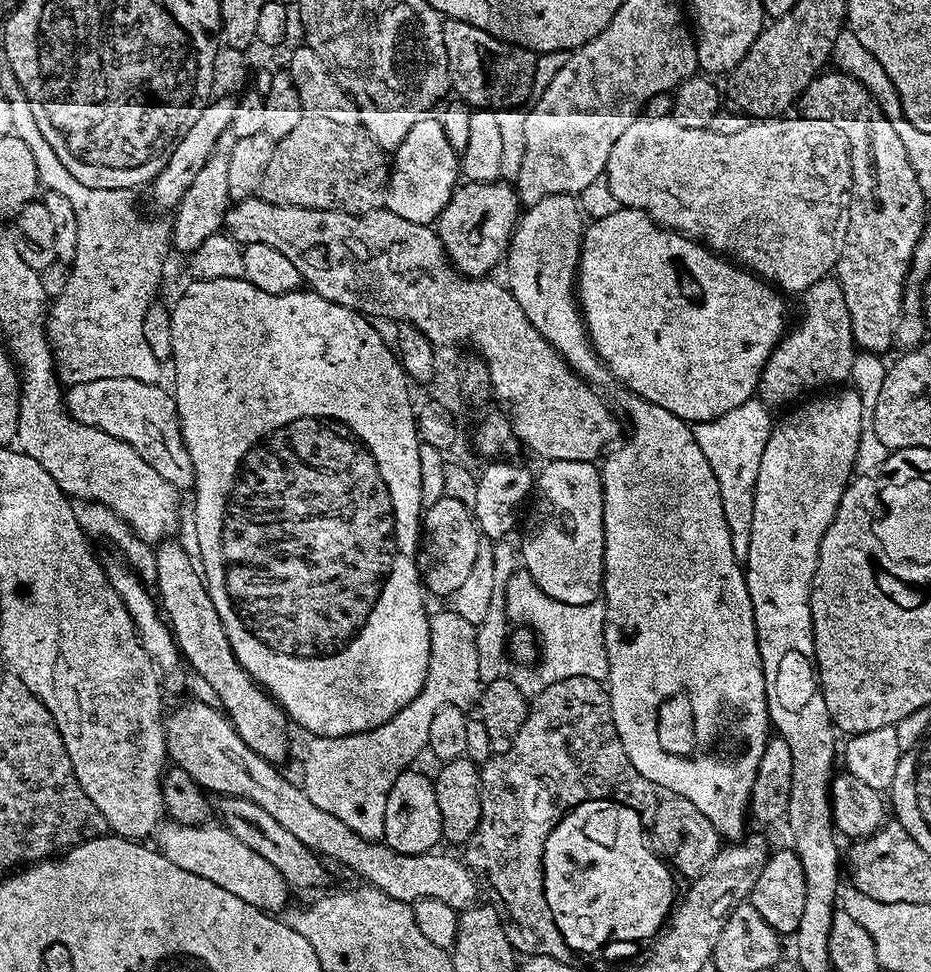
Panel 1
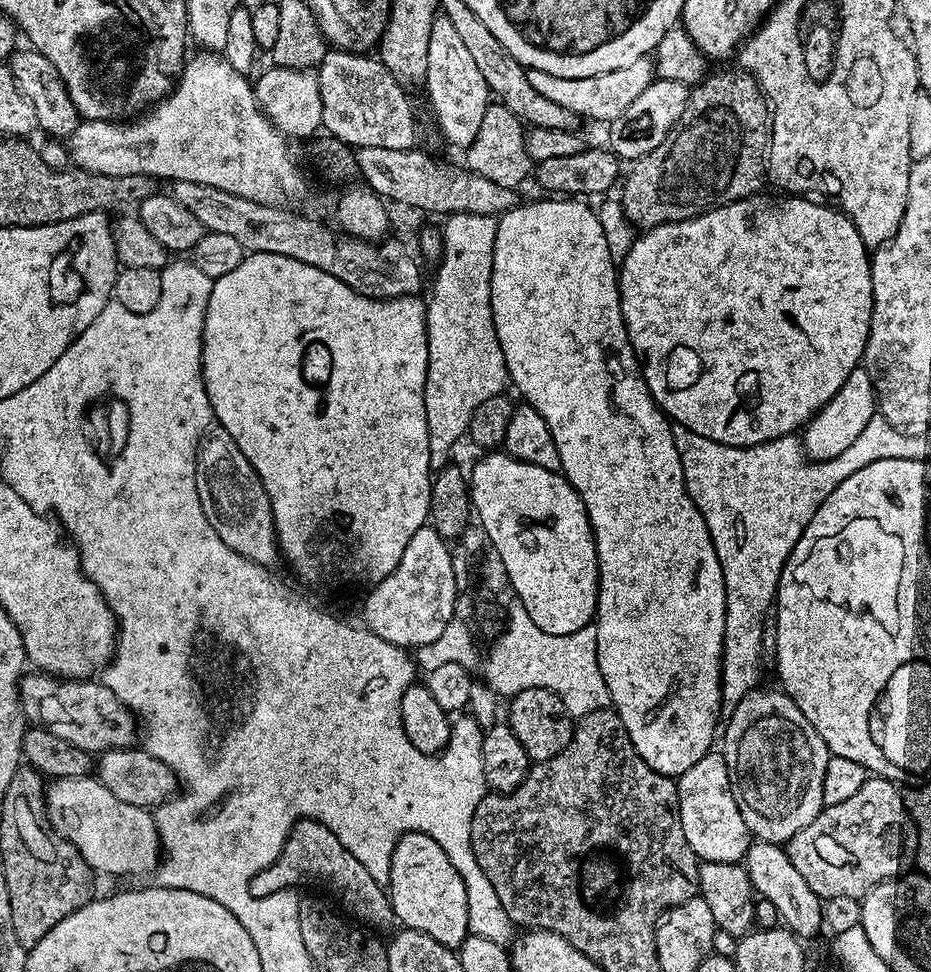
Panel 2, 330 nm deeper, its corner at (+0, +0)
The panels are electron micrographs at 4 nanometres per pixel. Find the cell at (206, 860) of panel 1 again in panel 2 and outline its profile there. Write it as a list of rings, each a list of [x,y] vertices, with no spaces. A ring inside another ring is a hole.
[[[92,774],[82,777],[53,779],[46,788],[46,803],[49,821],[59,829],[65,840],[69,840],[80,851],[82,858],[86,858],[86,862],[92,868],[93,873],[100,874],[100,872],[105,872],[108,876],[140,876],[143,872],[148,872],[148,874],[155,873],[162,859],[162,845],[160,831],[156,828],[155,815],[149,809],[130,806],[130,802],[122,802],[122,798],[114,798],[114,794],[110,794],[110,790],[106,790],[104,783]]]

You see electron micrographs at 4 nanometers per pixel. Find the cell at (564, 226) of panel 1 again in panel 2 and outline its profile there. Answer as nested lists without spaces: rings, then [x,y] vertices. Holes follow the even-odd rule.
[[[550,198],[554,200],[536,200],[533,204],[521,203],[519,206],[508,209],[503,213],[498,220],[498,234],[494,242],[494,270],[492,271],[492,313],[494,314],[494,330],[498,334],[498,342],[502,346],[502,354],[506,358],[506,370],[508,371],[508,378],[511,387],[517,388],[518,391],[524,395],[523,399],[533,407],[545,419],[546,426],[553,435],[555,446],[557,446],[558,457],[561,459],[561,466],[559,471],[572,484],[577,494],[581,496],[582,502],[585,504],[585,509],[588,511],[589,522],[592,523],[593,538],[596,539],[597,548],[597,562],[600,566],[599,592],[597,594],[597,604],[594,623],[596,625],[596,633],[598,634],[598,670],[602,670],[602,678],[606,682],[606,686],[610,690],[610,698],[612,699],[611,707],[622,718],[622,726],[626,726],[626,734],[630,734],[630,742],[634,746],[634,750],[638,750],[638,754],[648,765],[656,772],[662,773],[664,776],[679,778],[683,772],[690,770],[690,766],[694,766],[694,762],[698,762],[698,758],[702,758],[713,747],[712,739],[717,739],[718,724],[716,728],[716,720],[720,716],[720,663],[722,662],[723,650],[723,626],[726,623],[726,586],[723,584],[722,566],[719,565],[718,554],[715,553],[714,542],[711,540],[710,530],[707,529],[706,522],[703,520],[702,514],[698,510],[698,506],[691,500],[690,494],[687,492],[687,482],[684,480],[682,462],[679,460],[678,449],[674,444],[674,434],[672,433],[672,424],[670,423],[664,412],[656,405],[656,399],[650,394],[650,390],[646,386],[644,377],[640,375],[640,360],[636,356],[636,351],[632,348],[632,343],[628,337],[628,331],[624,325],[624,315],[622,314],[622,306],[620,305],[620,281],[618,279],[617,265],[610,262],[610,250],[606,250],[606,237],[602,234],[602,226],[598,226],[598,218],[595,211],[590,207],[587,208],[584,204],[576,198]]]

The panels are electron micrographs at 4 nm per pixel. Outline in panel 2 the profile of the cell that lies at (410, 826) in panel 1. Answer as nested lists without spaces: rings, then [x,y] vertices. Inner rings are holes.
[[[407,832],[405,836],[394,846],[394,854],[390,858],[390,878],[386,881],[386,891],[388,898],[392,902],[392,909],[396,915],[397,921],[403,927],[413,928],[422,934],[430,934],[434,942],[442,946],[456,950],[460,943],[469,936],[468,931],[468,907],[466,906],[466,886],[438,842],[421,832]]]

